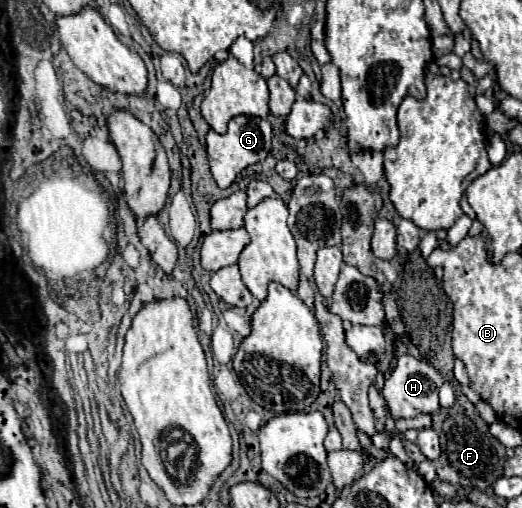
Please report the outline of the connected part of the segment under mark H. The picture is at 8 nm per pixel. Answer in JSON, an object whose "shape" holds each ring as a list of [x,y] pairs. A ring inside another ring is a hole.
{"shape":[[[410,354],[398,356],[394,372],[386,378],[384,398],[388,402],[392,418],[414,418],[418,414],[432,414],[438,410],[438,388],[442,386],[440,372],[430,366],[422,358],[414,358]]]}

